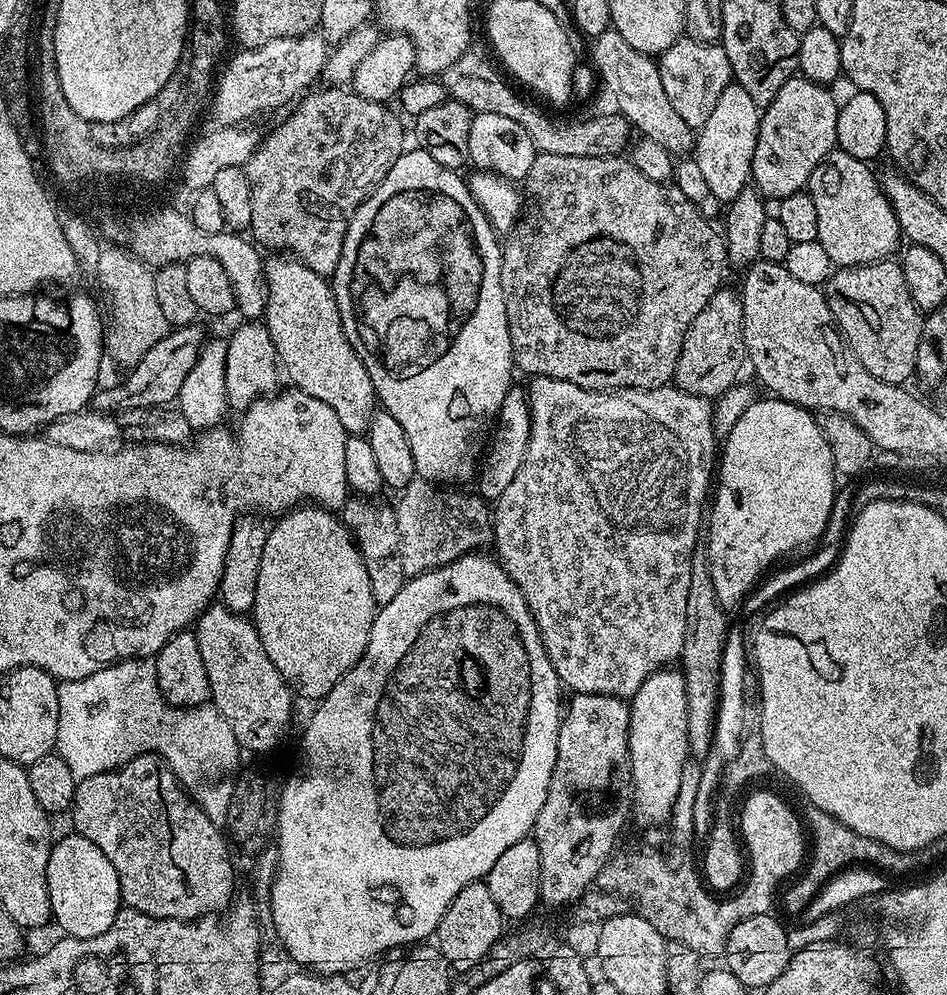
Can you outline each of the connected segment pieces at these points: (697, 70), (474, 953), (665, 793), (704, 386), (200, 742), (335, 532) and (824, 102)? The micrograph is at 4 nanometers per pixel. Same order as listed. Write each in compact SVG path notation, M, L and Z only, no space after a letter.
M681 38L673 42L658 57L662 86L666 90L666 98L674 106L674 111L682 117L682 122L693 130L699 130L717 105L722 90L733 81L730 70L730 58L726 58L726 50L719 44L703 44L697 40Z
M477 882L458 890L454 902L450 902L442 922L436 927L434 944L446 958L449 969L462 973L482 962L505 931L506 921L498 910L498 902L494 902L487 883Z
M671 667L662 668L659 672L655 672L650 678L646 678L646 682L642 682L642 686L638 686L638 690L630 698L630 726L628 727L628 765L632 771L632 807L634 809L634 820L640 824L660 824L669 819L672 815L672 808L676 804L678 798L678 790L682 782L682 774L684 773L685 764L689 763L690 753L688 751L688 731L686 730L686 682L684 681L683 671L675 670L672 672Z
M722 286L710 298L710 302L694 318L692 328L686 334L680 357L676 363L674 384L687 396L718 398L741 379L740 371L746 368L744 350L744 319L740 293L735 287Z
M155 659L121 660L120 663L111 664L109 668L98 670L81 680L57 683L56 693L58 738L54 752L62 758L62 762L66 762L66 766L70 766L70 774L74 774L77 782L94 774L113 772L145 754L158 756L176 775L193 802L204 811L206 818L210 818L210 822L218 826L227 825L230 794L234 790L238 769L241 767L240 743L234 738L234 730L230 730L230 722L222 718L215 706L173 708L168 705L158 686Z
M297 506L283 513L273 524L276 525L268 528L266 546L262 546L262 558L258 570L258 591L254 593L254 606L250 619L258 630L258 638L262 638L262 646L270 662L274 662L278 674L282 674L288 687L297 697L305 696L306 699L312 700L311 702L319 702L326 694L330 694L330 690L334 690L336 683L360 661L368 645L372 622L376 619L378 611L378 606L374 602L374 594L370 590L370 574L366 574L366 566L362 562L360 551L356 548L356 541L352 539L351 532L335 511L319 506Z
M797 74L784 83L763 109L750 180L756 191L769 201L779 202L801 191L826 154L837 147L840 104L828 91L825 85Z

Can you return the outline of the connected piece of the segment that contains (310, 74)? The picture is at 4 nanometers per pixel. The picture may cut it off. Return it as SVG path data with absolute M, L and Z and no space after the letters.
M315 31L307 32L305 36L274 38L257 48L240 50L225 66L224 73L222 68L214 84L216 116L220 119L219 123L224 126L236 126L241 122L252 122L255 116L260 116L271 108L280 108L292 99L295 101L315 85L312 83L316 79L321 79L328 63L329 51L328 41Z

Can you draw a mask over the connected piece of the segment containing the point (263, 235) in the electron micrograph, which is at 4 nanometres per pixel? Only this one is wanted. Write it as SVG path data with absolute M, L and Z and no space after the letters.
M324 86L321 92L316 91L309 91L295 105L297 108L269 136L265 135L261 139L254 150L254 154L250 157L247 164L243 165L243 170L250 182L250 194L252 195L251 239L261 249L267 250L267 248L272 248L268 250L276 254L291 254L310 270L314 270L314 274L330 278L338 266L338 258L342 254L342 242L346 238L346 230L354 210L358 210L358 206L375 190L376 185L384 181L390 166L394 166L394 162L398 162L398 158L406 150L406 144L404 144L404 128L400 125L399 118L388 109L390 107L387 103L379 100L367 100L344 86Z

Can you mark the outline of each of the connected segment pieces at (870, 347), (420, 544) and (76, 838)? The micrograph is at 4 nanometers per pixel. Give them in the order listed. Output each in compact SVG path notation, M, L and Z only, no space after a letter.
M889 258L874 264L861 264L858 268L842 268L833 271L828 277L826 295L836 327L844 337L849 348L856 353L862 366L887 384L907 385L908 379L916 376L918 362L918 340L922 334L924 321L916 303L910 298L910 290L906 286L903 267Z
M420 477L412 479L401 491L395 509L405 577L432 572L458 557L485 549L482 547L493 541L491 509L479 493L469 492L432 484Z
M78 834L71 835L61 840L59 837L53 843L50 862L46 866L52 920L61 928L59 931L63 935L83 940L98 938L98 934L106 934L106 930L110 930L122 907L118 872L94 842Z

